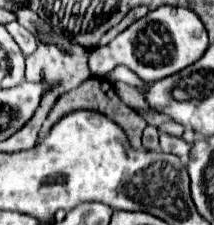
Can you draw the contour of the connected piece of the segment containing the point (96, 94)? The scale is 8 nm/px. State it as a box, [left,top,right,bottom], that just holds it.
[38,78,146,148]

